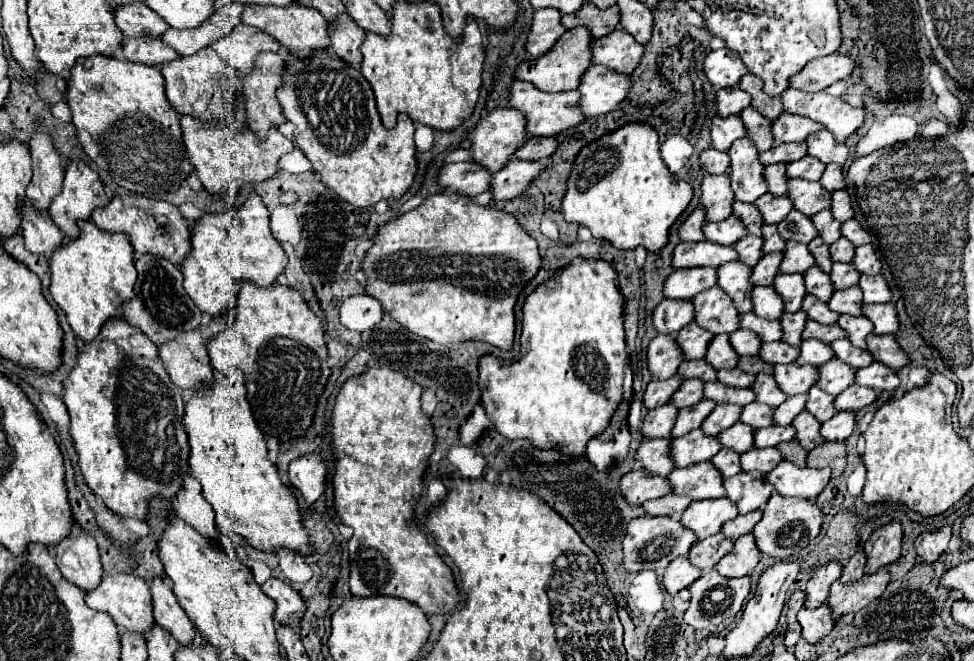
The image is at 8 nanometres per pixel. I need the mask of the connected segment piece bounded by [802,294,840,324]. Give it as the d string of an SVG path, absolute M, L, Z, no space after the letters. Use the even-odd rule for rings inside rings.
M808 294L808 296L804 298L802 310L804 310L812 320L816 320L816 322L820 322L820 324L836 324L838 318L840 318L840 314L832 312L826 302L816 300L816 296L812 296L812 294Z

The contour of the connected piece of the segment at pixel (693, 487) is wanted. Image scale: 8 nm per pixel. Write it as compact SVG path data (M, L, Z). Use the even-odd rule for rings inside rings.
M712 462L692 464L688 468L674 468L668 476L674 486L674 494L690 496L692 500L706 500L706 498L724 498L722 474Z

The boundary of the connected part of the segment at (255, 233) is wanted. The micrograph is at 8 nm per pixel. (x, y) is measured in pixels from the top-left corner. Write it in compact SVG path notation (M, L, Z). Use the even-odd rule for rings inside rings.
M252 192L238 212L234 212L234 218L230 218L230 214L200 218L198 226L192 230L192 252L182 264L184 290L202 314L216 318L226 310L236 308L240 282L252 282L260 288L268 288L276 284L286 264L288 258L270 232L270 212L260 196Z

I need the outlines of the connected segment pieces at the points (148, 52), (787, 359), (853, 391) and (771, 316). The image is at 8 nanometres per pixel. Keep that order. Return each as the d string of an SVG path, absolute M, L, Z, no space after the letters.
M126 38L122 52L130 62L146 64L146 66L160 66L160 64L180 58L162 40L148 40L148 38L136 38L136 40Z
M770 342L770 344L762 344L760 356L768 364L778 364L778 362L790 364L796 360L796 356L800 356L800 348L794 348L794 346L784 344L784 342Z
M852 384L850 388L846 388L842 394L836 396L836 410L862 410L866 406L870 406L874 400L880 398L880 390L874 388L862 388L858 384Z
M772 286L754 288L752 302L754 302L754 314L758 314L758 316L762 316L766 320L778 320L784 314L784 306L782 306L780 294L774 292Z

